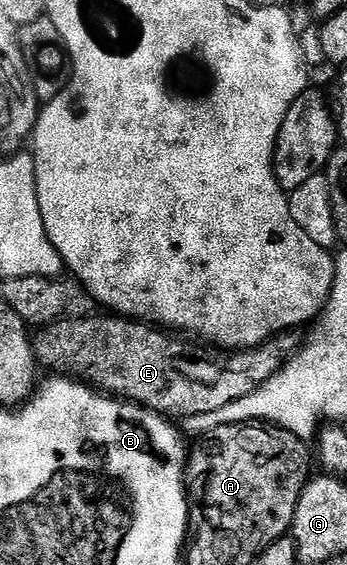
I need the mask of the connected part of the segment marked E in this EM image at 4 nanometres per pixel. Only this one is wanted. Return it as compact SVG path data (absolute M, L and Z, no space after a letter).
M63 316L58 321L41 327L32 338L34 357L45 369L47 366L50 372L85 382L87 386L109 397L146 406L149 410L154 410L171 420L204 416L204 412L216 412L224 408L224 404L232 404L256 392L256 388L263 386L300 346L297 333L287 332L269 338L267 342L261 342L258 346L251 346L248 350L226 353L221 349L207 348L197 341L175 336L165 329L141 320L121 316L90 317Z

